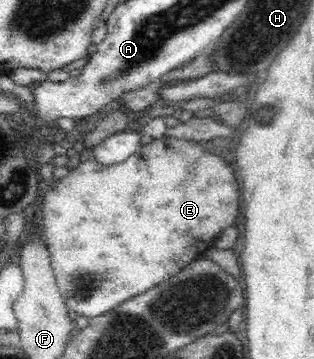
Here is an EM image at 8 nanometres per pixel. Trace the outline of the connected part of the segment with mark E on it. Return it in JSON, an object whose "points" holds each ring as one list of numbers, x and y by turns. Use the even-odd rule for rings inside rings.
{"points":[[162,137,154,140,152,144,142,145,136,154,121,163,105,168,94,160,86,160,78,168,74,168,54,190,45,192,45,198,42,202,44,204,42,206,44,227,40,235,44,239,51,256,51,268,55,274,55,282,59,292,67,308,74,310,77,316,86,316,90,319,102,316,125,300,146,292,156,284,165,282,170,276,176,276,178,272,186,269,186,266,189,266,191,262,194,262,202,253,212,247,214,238,224,228,234,225,236,216,238,216,240,188,238,188,238,182,236,182,232,170,226,166,226,162,220,156,214,156,214,154,206,152,204,148,200,148,198,142,186,142,186,140,178,140,175,137]]}

